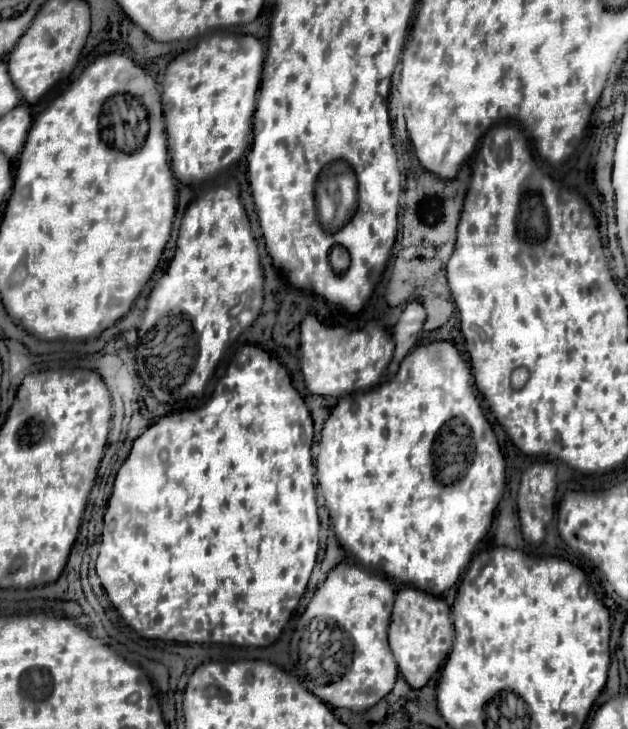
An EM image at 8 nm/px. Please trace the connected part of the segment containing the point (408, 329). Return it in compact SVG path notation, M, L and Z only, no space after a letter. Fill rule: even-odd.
M408 302L404 306L402 316L398 318L398 322L392 330L396 350L394 350L392 364L388 366L388 376L394 376L398 372L398 364L402 362L402 358L418 344L418 334L422 332L424 322L426 322L426 312L424 312L422 304L420 302Z

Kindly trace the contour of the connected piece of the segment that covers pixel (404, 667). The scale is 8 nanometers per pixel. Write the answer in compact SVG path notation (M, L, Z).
M402 588L396 596L392 624L390 624L390 648L396 664L410 688L420 690L440 670L442 662L452 652L454 626L450 620L450 608L442 598L428 596L414 588Z

